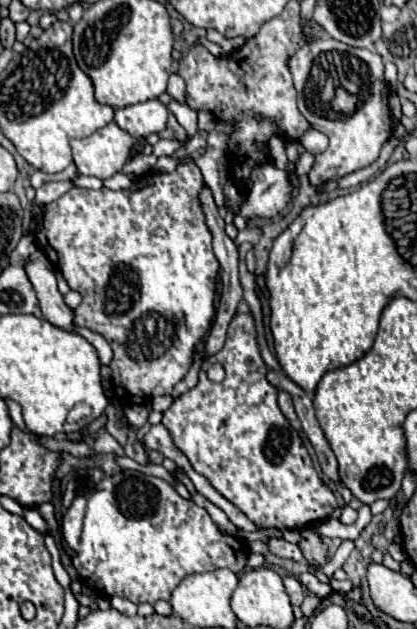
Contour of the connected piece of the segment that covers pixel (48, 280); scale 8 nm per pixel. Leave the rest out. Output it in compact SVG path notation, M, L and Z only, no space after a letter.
M31 254L25 270L41 302L45 320L67 332L75 332L75 310L65 304L65 296L57 288L55 274L47 268L47 258L43 258L43 254Z

